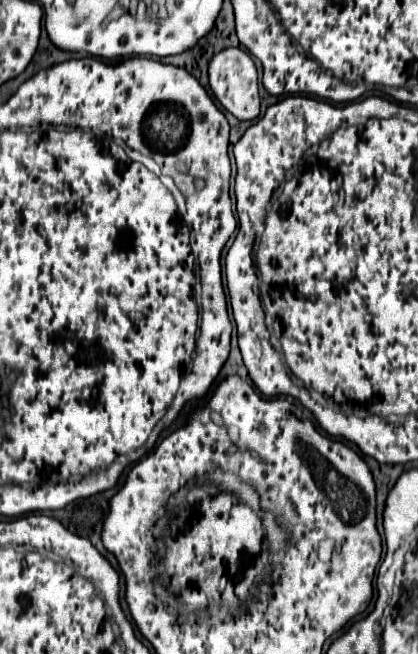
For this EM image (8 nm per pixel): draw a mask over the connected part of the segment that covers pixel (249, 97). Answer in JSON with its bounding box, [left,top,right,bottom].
[208,48,260,120]

